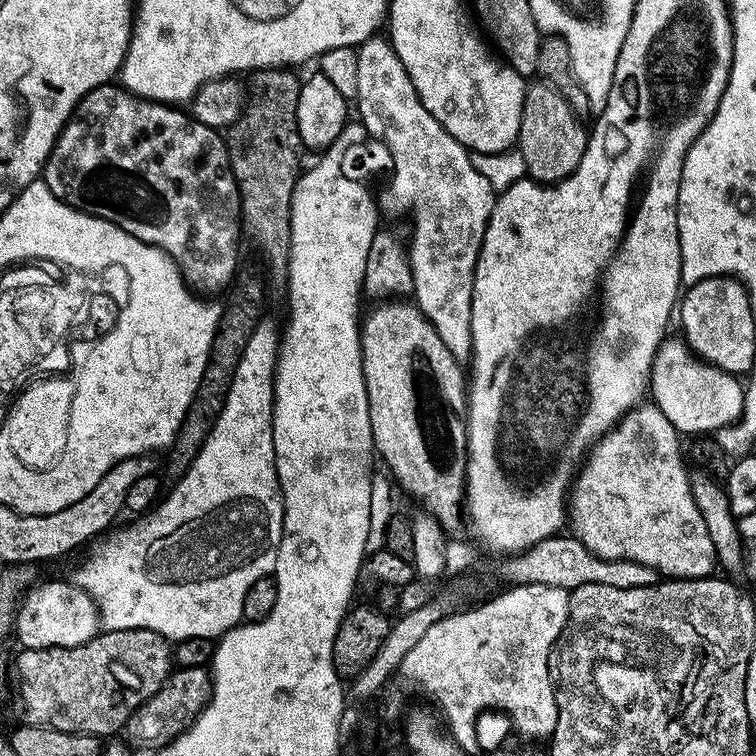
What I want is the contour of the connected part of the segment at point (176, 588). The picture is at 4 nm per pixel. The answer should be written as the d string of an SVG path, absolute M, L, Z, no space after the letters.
M262 322L256 327L254 334L250 334L250 342L246 342L246 350L242 350L242 358L238 361L238 366L234 370L232 385L226 394L226 402L222 406L222 414L218 414L218 418L202 446L202 450L194 458L190 470L186 470L186 474L178 483L171 485L169 492L172 493L168 497L165 495L155 505L151 514L137 519L140 521L137 524L130 525L129 528L117 527L115 530L109 531L103 539L91 545L91 548L93 547L92 553L77 566L74 582L79 588L86 590L86 594L92 596L96 609L100 612L100 623L105 629L134 630L135 628L145 628L146 630L154 630L159 636L165 637L172 642L179 642L186 638L206 638L207 640L219 638L244 620L246 590L250 590L250 586L254 586L254 582L258 582L258 578L272 576L275 573L278 546L284 536L284 495L280 492L280 479L276 473L274 434L272 433L272 407L274 406L274 378L276 377L277 355L278 328L268 324L268 322Z

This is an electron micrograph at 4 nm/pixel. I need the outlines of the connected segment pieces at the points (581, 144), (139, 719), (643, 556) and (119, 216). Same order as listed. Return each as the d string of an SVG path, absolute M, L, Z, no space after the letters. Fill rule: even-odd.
M543 82L532 83L529 83L524 89L518 150L522 154L527 179L536 180L539 184L559 184L561 180L574 174L574 170L578 170L578 162L582 162L582 154L586 154L590 132L586 124L584 128L583 122L580 121L583 119L566 102L566 98L562 98L562 94L558 94L558 90L554 90Z
M186 667L175 669L168 680L146 702L132 712L124 727L129 741L142 744L165 744L177 738L199 716L202 709L212 699L211 673L207 667Z
M641 402L637 404L632 411L627 412L612 431L601 436L600 439L592 445L590 455L583 461L582 467L575 477L570 489L570 503L566 508L566 520L570 525L571 535L579 539L585 544L589 551L596 556L600 556L602 559L626 559L630 562L641 563L642 566L653 568L655 572L664 578L702 580L705 576L713 575L714 569L712 569L712 567L717 567L718 564L716 551L710 542L710 534L706 530L706 522L694 502L690 472L684 469L684 456L680 453L679 439L681 440L681 437L678 435L676 427L672 425L670 418L666 418L666 414L662 414L662 410L656 403Z
M112 82L98 86L94 90L90 90L90 94L86 94L80 99L80 105L72 111L71 118L65 122L64 128L58 134L58 138L46 158L42 179L45 186L54 194L54 198L66 202L80 212L97 216L106 222L114 222L114 226L126 230L126 234L147 244L153 244L155 248L161 248L176 263L189 288L200 294L220 291L223 293L233 283L238 272L236 259L240 256L240 240L242 241L238 186L234 182L234 174L228 161L228 145L225 137L217 129L198 122L187 111L180 111L184 110L171 104L158 104L155 100L143 100L141 96L135 96L127 88L117 86Z

